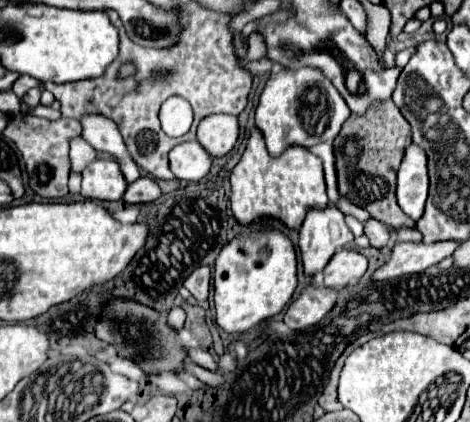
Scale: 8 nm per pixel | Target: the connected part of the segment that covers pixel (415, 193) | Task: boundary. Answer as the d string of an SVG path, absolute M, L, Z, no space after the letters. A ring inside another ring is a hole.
M409 144L397 172L397 202L409 218L419 220L423 216L427 188L427 158L423 150L419 150L415 144Z

